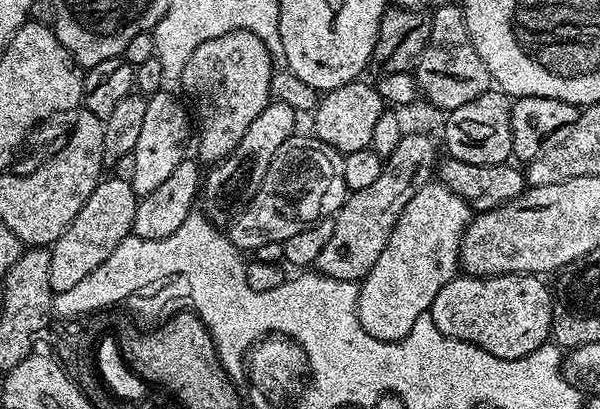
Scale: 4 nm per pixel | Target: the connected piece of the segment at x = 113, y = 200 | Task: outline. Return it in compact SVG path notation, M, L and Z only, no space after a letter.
M114 175L100 180L93 195L89 195L89 199L85 199L85 207L81 207L81 211L77 211L77 219L73 219L73 223L69 223L69 227L65 227L65 231L58 234L55 244L50 246L49 283L52 294L70 291L74 285L81 283L81 279L85 279L85 275L93 275L93 271L97 271L97 267L101 267L101 263L105 263L105 259L109 259L109 255L113 255L113 251L117 251L117 243L132 236L133 215L138 206L139 198L135 196L130 182L125 182Z

